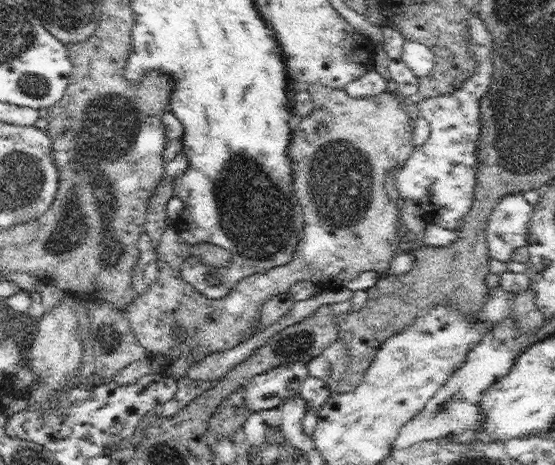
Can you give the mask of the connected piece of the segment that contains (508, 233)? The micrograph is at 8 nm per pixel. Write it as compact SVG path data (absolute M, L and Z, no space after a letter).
M521 192L501 198L487 218L486 237L492 254L505 257L515 248L526 246L534 206Z

